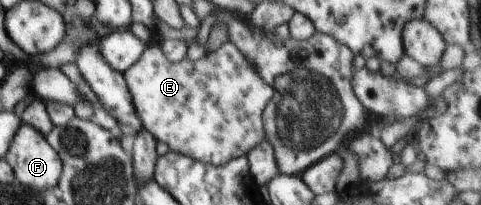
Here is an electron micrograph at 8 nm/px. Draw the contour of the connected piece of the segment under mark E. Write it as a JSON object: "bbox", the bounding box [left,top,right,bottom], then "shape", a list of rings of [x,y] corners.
{"bbox":[123,42,274,166],"shape":[[[224,42],[220,49],[206,54],[198,61],[185,58],[180,63],[170,63],[162,53],[161,45],[152,45],[144,49],[140,59],[123,77],[143,129],[157,141],[166,143],[171,151],[218,166],[228,163],[230,159],[248,155],[256,143],[265,141],[262,113],[273,99],[274,89],[260,79],[260,75],[252,69],[252,63],[240,55],[234,43]]]}

